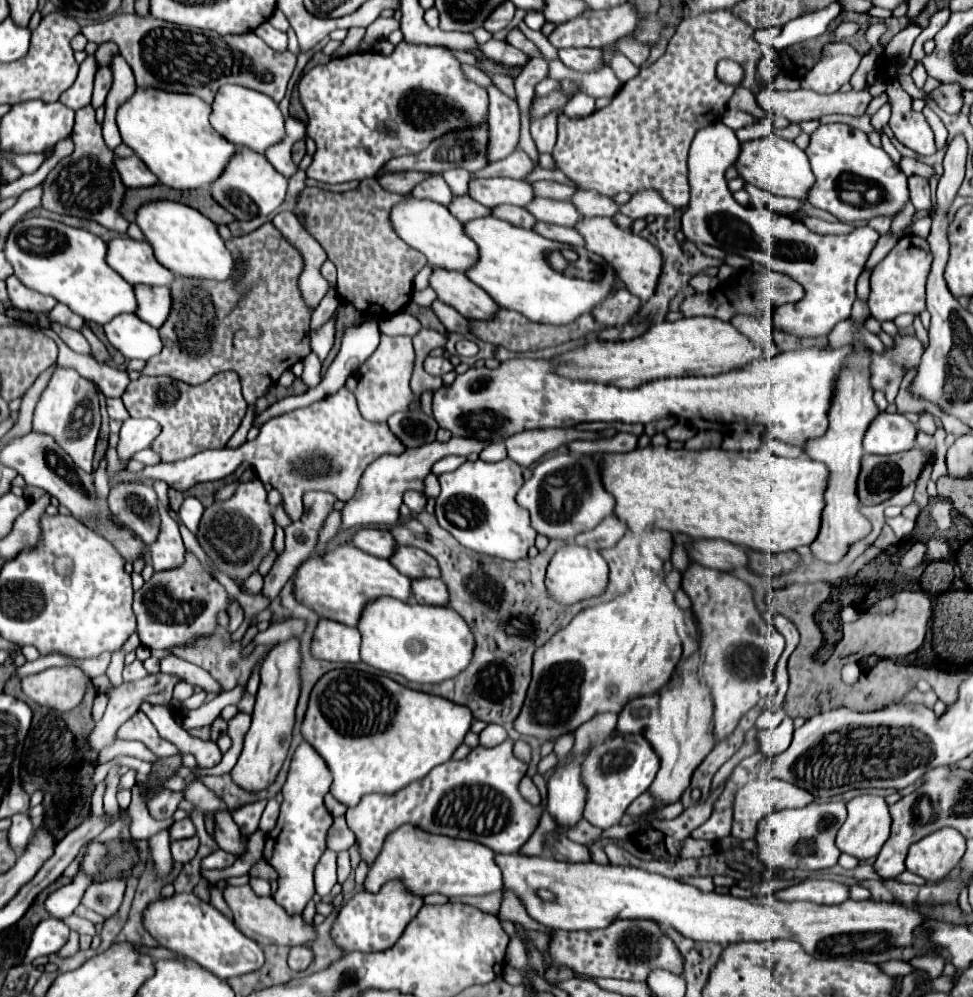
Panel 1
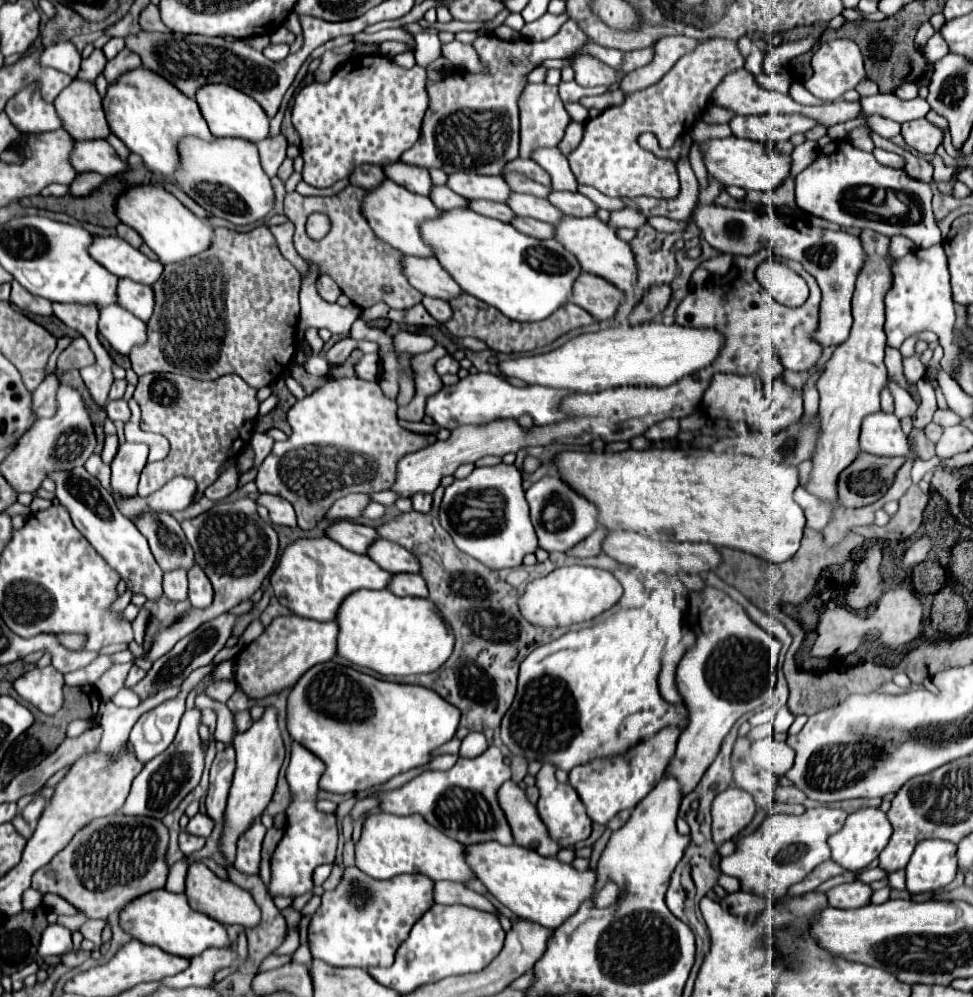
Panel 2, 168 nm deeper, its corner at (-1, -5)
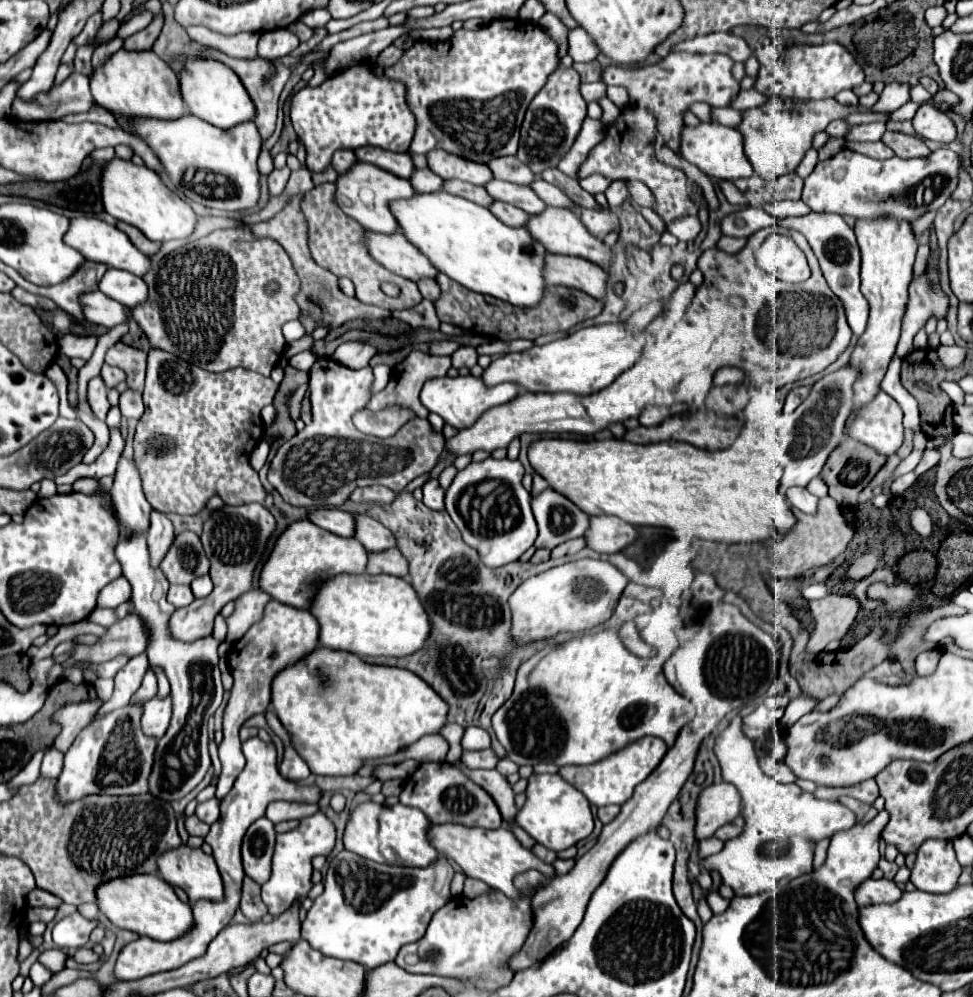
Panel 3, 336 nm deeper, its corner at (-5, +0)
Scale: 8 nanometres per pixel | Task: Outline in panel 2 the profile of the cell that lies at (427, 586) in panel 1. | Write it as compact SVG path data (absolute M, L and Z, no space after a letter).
M395 573L389 581L389 591L395 595L413 595L413 597L427 597L427 585L419 573Z

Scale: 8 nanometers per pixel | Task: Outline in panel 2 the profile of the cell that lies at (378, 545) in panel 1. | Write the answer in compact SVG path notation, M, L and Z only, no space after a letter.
M347 519L329 525L325 529L325 535L355 553L367 553L367 547L377 539L377 531L373 527L353 523Z

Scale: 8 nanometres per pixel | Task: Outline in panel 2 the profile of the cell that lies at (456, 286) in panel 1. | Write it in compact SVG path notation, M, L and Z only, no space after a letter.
M403 255L401 269L407 281L423 295L449 301L451 297L457 297L459 293L463 293L461 287L451 279L447 271L441 269L439 261L435 259Z

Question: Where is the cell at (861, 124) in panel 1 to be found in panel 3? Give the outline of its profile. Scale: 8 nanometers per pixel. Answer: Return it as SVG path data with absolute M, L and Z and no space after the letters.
M885 132L883 134L883 142L893 148L893 152L899 158L915 158L915 156L929 156L931 150L927 148L927 144L921 138L913 138L901 132Z

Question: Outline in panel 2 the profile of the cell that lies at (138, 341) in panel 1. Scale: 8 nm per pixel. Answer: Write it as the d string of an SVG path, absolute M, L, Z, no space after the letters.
M107 305L99 315L99 333L113 345L115 351L129 355L131 349L141 345L145 339L147 327L127 309L119 305Z

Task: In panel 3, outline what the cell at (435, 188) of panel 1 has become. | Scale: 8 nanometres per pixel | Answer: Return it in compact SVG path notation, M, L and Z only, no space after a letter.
M359 148L355 150L357 158L361 162L371 162L395 176L401 178L411 178L411 174L415 172L415 164L413 158L409 154L395 154L395 152L383 152L381 148Z

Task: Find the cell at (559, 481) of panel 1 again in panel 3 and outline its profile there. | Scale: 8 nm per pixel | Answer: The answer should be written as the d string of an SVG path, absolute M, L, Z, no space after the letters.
M545 488L531 500L533 516L539 524L539 536L535 548L549 548L579 538L587 532L589 516L573 504L567 496L561 496L553 488Z

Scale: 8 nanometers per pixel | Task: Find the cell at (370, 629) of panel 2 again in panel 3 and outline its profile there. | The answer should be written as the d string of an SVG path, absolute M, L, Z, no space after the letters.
M335 576L317 592L311 614L321 624L321 646L353 652L361 658L411 656L427 644L431 632L431 618L415 588L411 588L407 580L395 576Z

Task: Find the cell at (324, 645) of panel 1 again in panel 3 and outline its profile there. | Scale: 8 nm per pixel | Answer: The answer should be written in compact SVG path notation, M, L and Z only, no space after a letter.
M271 600L265 608L265 616L261 622L253 624L249 632L231 646L227 654L229 670L235 678L229 704L225 708L223 716L223 732L225 738L219 744L219 760L221 760L221 776L217 784L215 798L223 800L227 792L231 790L233 782L237 780L239 772L245 768L245 756L241 752L241 740L239 740L239 728L241 724L259 712L265 712L271 704L271 684L273 678L279 674L279 670L285 670L305 656L309 656L315 648L319 648L319 622L309 610L299 610L287 604L281 604L277 600Z

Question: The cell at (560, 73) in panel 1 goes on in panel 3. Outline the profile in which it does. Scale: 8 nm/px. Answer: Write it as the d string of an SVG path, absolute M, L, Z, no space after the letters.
M593 82L593 84L581 84L581 96L587 100L587 102L593 102L593 100L599 100L603 94L605 94L605 90L607 90L607 86L603 84L603 82Z

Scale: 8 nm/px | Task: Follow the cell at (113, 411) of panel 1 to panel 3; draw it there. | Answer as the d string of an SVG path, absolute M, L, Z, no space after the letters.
M127 390L121 394L119 398L119 408L121 408L121 414L125 418L141 418L145 406L143 406L143 400L141 400L141 394L133 392L133 390Z

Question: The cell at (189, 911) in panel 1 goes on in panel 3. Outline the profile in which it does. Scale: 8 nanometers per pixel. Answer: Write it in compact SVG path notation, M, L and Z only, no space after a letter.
M135 874L135 876L111 880L103 886L99 886L97 904L99 904L99 910L115 926L137 932L139 936L149 936L153 940L161 940L161 942L177 940L179 936L185 936L195 926L191 904L183 902L175 894L173 886L157 874Z

